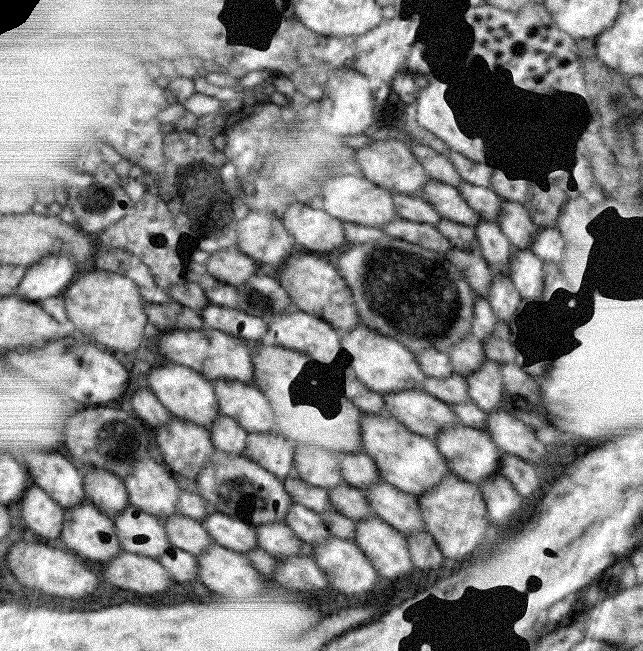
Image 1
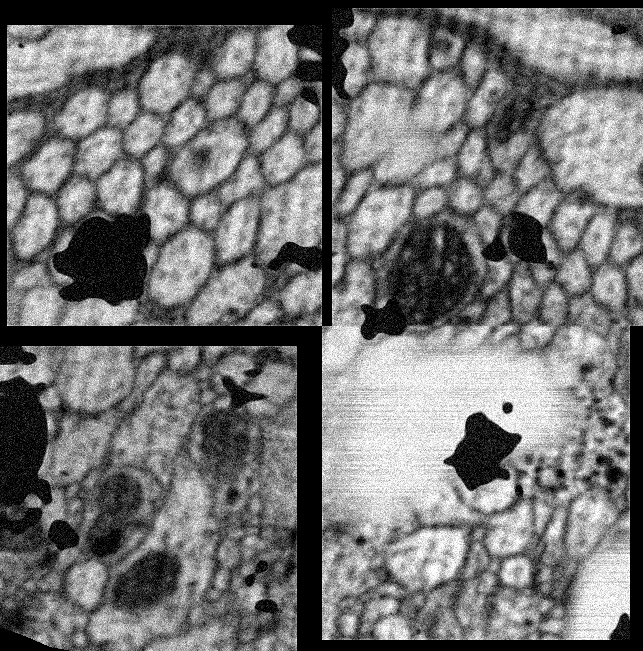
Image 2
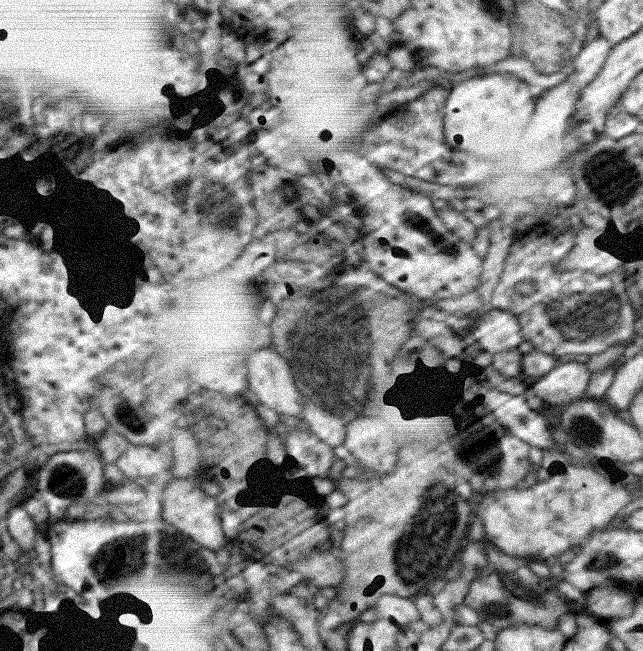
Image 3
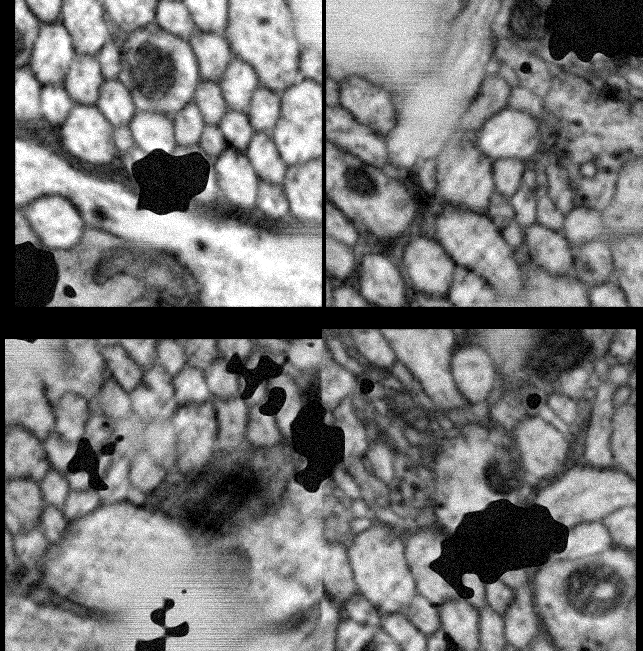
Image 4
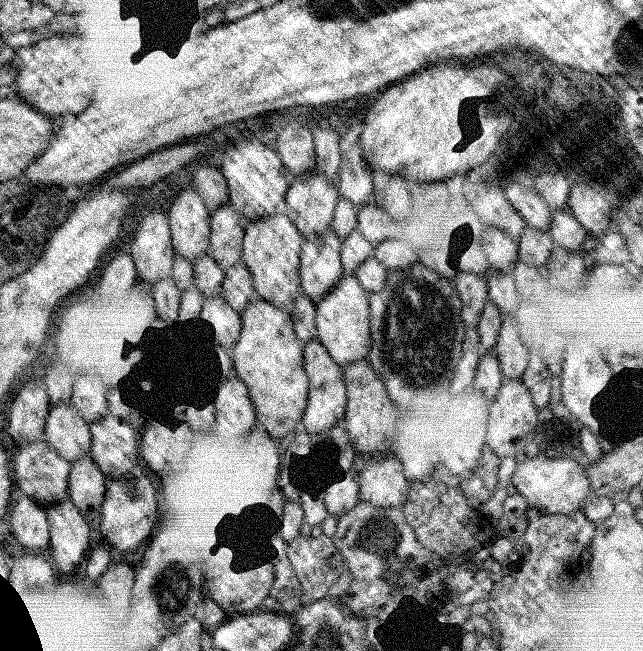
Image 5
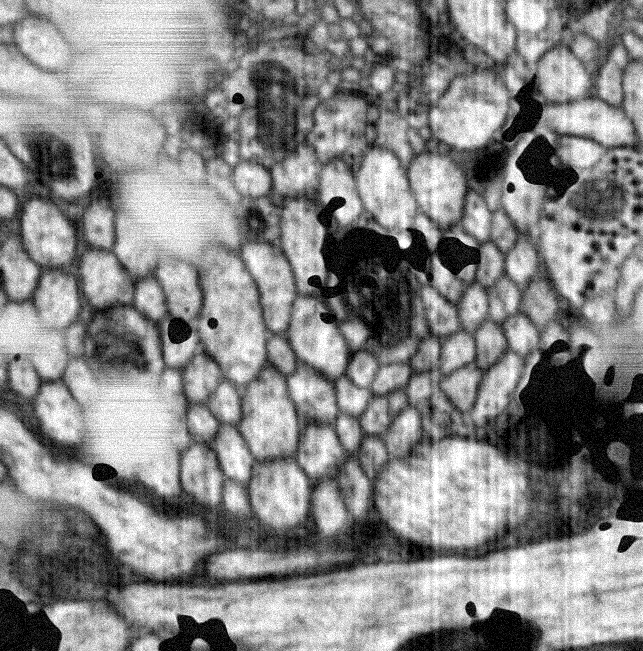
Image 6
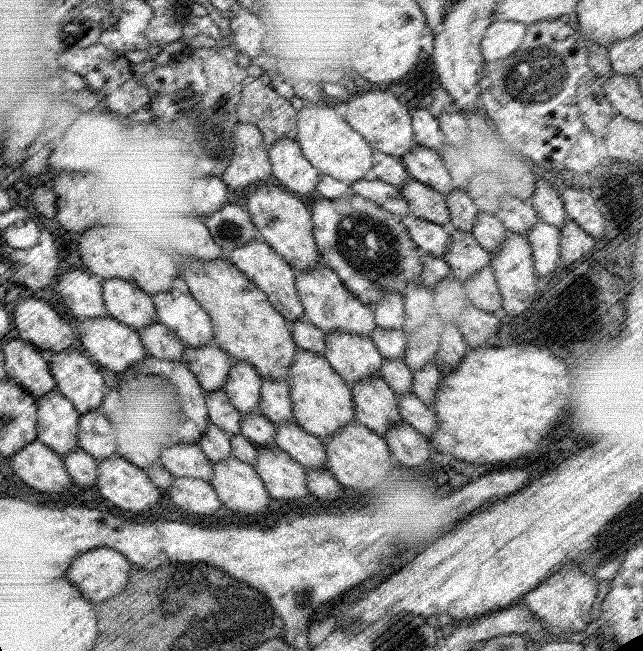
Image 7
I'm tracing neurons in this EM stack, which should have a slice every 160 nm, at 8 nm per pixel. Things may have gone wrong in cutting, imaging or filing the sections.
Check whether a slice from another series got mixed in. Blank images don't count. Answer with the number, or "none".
3

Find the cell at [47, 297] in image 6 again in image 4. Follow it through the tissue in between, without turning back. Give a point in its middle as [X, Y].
[80, 14]

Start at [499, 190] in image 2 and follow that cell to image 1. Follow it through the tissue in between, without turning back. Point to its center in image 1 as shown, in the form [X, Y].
[497, 345]

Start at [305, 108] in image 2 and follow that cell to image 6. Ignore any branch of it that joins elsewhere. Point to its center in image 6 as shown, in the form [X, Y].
[202, 426]

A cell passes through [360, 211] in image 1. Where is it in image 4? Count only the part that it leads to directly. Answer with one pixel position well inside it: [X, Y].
[376, 557]

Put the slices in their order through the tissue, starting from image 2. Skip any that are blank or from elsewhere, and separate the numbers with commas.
2, 1, 5, 6, 7, 4

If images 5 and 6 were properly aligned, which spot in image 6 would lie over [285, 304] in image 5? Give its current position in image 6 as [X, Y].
[268, 389]

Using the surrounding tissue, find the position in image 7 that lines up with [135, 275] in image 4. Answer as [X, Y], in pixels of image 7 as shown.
[211, 584]

